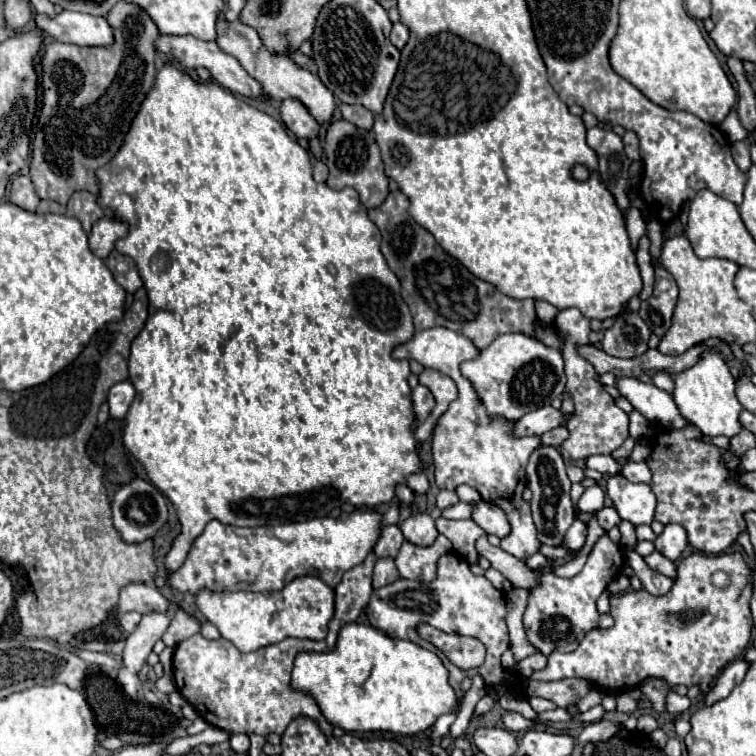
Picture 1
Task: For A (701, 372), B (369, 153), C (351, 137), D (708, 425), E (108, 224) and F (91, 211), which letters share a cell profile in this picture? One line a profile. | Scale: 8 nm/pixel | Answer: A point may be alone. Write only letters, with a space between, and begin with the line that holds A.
A D
B C
E
F

